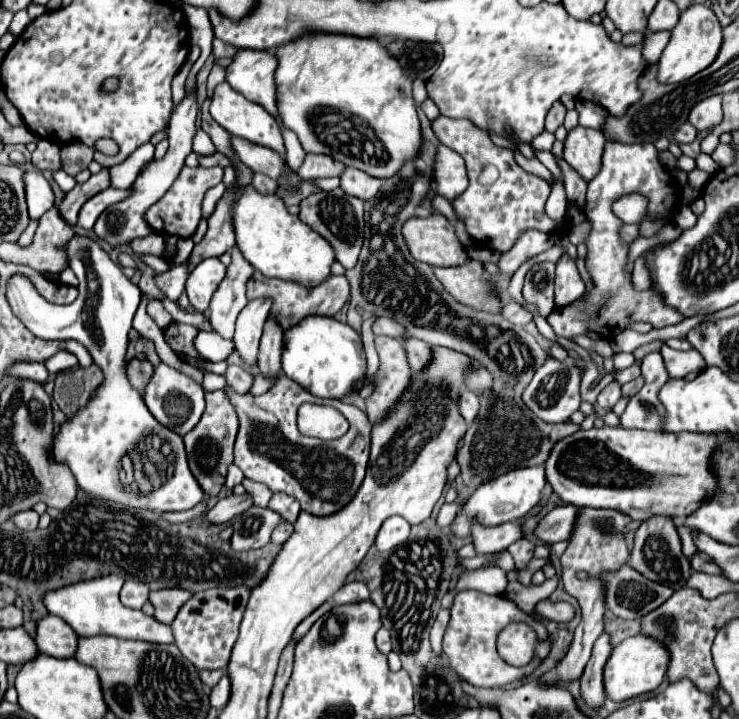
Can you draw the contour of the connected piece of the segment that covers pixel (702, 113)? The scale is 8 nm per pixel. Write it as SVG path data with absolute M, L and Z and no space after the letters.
M716 95L716 97L708 97L706 101L700 101L688 121L692 121L692 125L696 125L698 131L704 131L704 129L714 129L722 123L722 97Z

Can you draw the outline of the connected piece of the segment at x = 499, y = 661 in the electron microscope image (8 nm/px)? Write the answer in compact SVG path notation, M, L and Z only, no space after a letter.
M460 591L454 599L454 605L450 609L450 623L448 629L444 633L444 655L448 657L450 667L470 685L474 687L504 687L508 683L520 681L524 677L528 677L540 663L540 657L534 657L528 665L524 667L514 667L508 665L496 649L496 637L498 633L510 625L522 621L526 625L530 625L540 641L548 639L548 631L546 627L536 621L532 615L524 613L510 597L506 595L488 595L488 593L480 593L480 591Z

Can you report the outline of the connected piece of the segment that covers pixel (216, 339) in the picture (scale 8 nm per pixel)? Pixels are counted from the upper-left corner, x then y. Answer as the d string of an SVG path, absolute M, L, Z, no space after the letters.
M200 331L198 337L194 339L194 347L202 357L210 361L224 361L234 351L232 341L224 341L218 333L204 333L204 331Z

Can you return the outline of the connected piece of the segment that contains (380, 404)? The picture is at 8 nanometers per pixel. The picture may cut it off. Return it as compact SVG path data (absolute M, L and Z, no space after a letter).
M376 337L376 351L380 355L380 383L376 391L366 399L366 413L370 421L378 421L384 417L384 413L396 403L396 397L400 391L404 391L404 385L408 385L410 367L404 361L404 349L398 339L394 337Z

